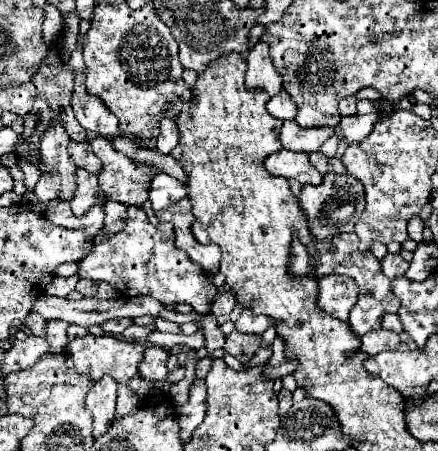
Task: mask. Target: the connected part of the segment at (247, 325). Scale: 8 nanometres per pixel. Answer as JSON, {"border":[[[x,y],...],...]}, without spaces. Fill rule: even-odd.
{"border":[[[245,309],[239,317],[239,321],[235,323],[235,329],[241,333],[263,333],[267,327],[271,327],[273,321],[269,317],[255,317],[251,313],[251,309]]]}

